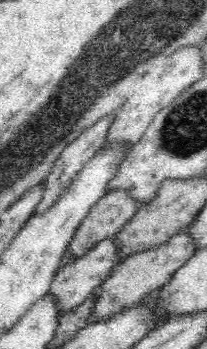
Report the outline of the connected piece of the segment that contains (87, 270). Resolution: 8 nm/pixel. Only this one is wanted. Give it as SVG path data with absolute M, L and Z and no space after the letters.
M112 239L97 242L84 256L66 259L64 264L55 272L54 278L49 284L49 296L53 298L57 314L63 315L88 299L102 282L102 279L106 278L109 270L120 260L123 259L117 256Z

